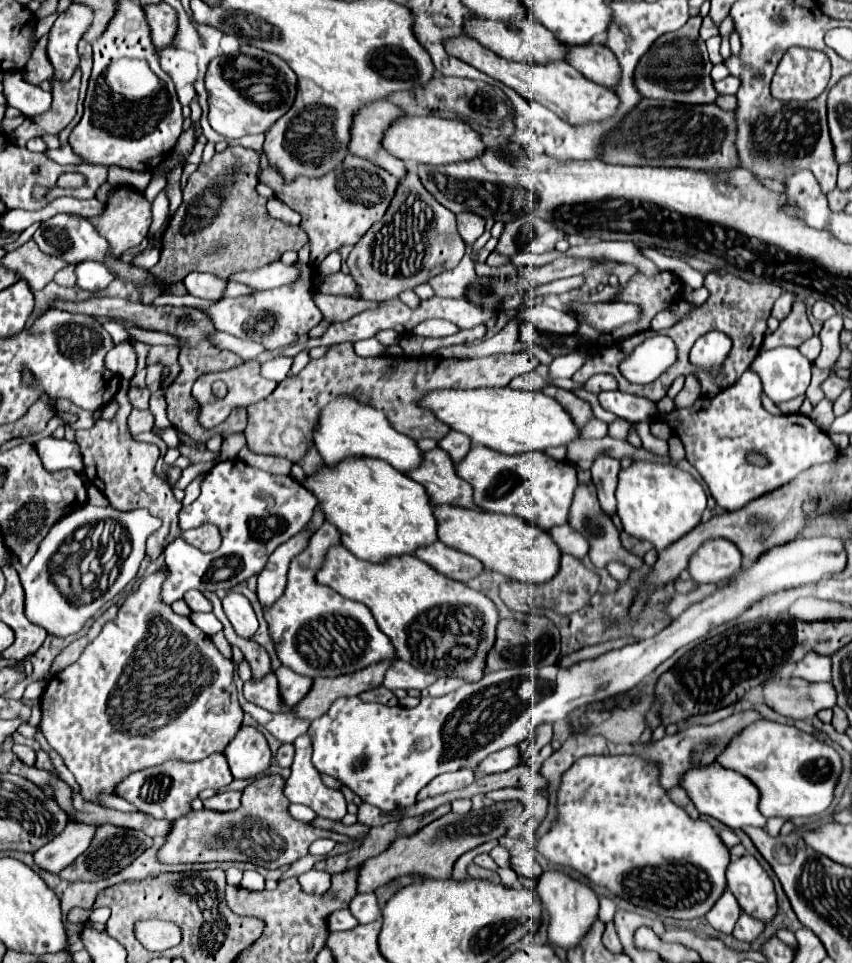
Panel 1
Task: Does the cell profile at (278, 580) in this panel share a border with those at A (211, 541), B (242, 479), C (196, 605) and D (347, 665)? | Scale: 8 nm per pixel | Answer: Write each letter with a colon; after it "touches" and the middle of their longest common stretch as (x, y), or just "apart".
A: apart
B: touches (277, 547)
C: apart
D: touches (288, 571)

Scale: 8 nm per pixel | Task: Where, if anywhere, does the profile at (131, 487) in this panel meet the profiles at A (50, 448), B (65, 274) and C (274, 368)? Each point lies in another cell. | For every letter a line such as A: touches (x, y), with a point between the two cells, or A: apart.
A: touches (81, 456)
B: apart
C: apart

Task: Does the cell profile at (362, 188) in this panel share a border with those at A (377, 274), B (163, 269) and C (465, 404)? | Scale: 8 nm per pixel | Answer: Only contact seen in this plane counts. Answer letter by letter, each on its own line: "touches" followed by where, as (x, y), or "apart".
A: touches (381, 217)
B: touches (305, 232)
C: apart

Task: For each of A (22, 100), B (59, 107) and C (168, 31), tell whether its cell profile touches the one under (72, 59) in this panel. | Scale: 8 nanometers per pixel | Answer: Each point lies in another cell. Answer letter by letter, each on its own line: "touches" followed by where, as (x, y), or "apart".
A: apart
B: touches (65, 79)
C: apart

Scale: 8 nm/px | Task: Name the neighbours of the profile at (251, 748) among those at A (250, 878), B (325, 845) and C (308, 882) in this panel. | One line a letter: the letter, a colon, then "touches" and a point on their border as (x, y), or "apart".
A: apart
B: apart
C: apart

